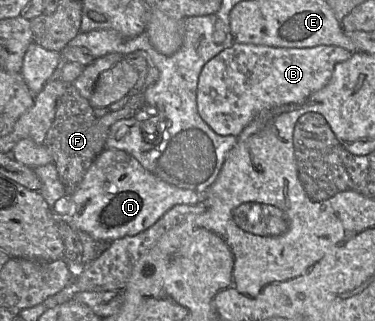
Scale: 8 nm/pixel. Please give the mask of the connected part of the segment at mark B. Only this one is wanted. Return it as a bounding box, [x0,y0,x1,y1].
[197,42,351,137]

